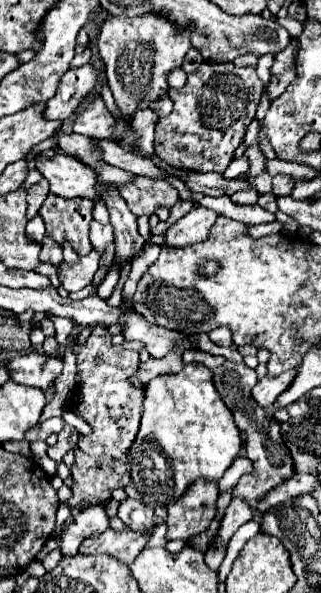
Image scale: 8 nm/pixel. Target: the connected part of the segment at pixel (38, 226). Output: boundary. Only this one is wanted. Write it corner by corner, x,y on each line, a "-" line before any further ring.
37,213
29,223
27,223
27,229
25,229
27,237
41,243
43,241
43,235
45,235
45,221
41,221
41,215

